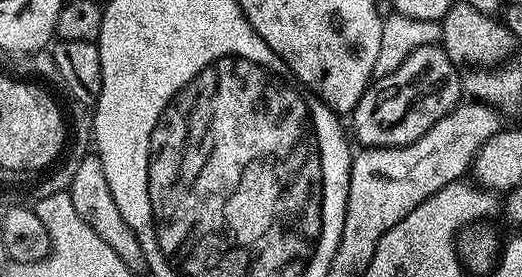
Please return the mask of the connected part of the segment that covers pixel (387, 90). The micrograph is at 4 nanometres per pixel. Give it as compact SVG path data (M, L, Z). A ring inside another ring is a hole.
M428 44L412 52L391 74L376 77L370 83L353 107L353 132L362 149L407 146L423 138L439 118L453 111L462 100L459 69L441 46Z

